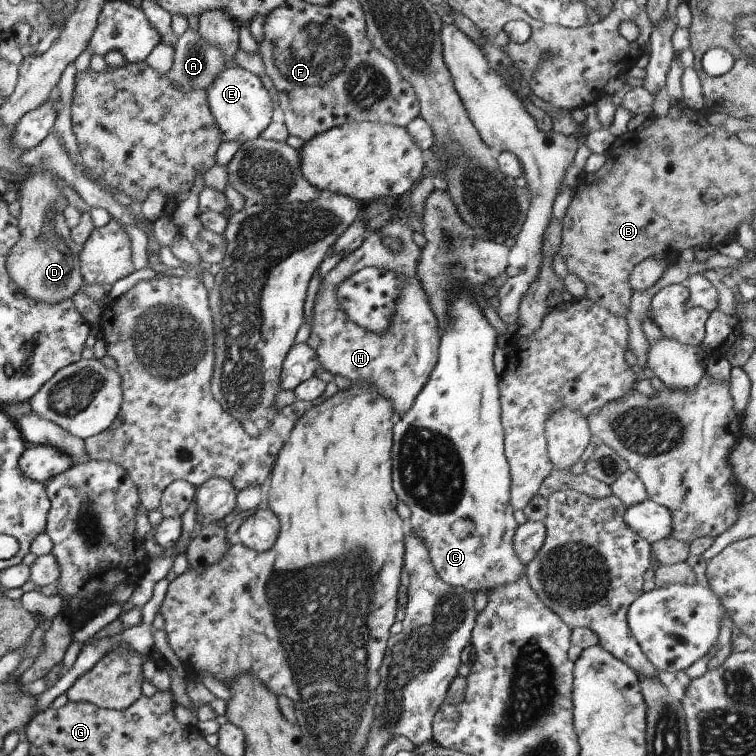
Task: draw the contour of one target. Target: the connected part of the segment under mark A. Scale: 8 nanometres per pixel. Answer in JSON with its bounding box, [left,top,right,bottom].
[166,29,227,92]

